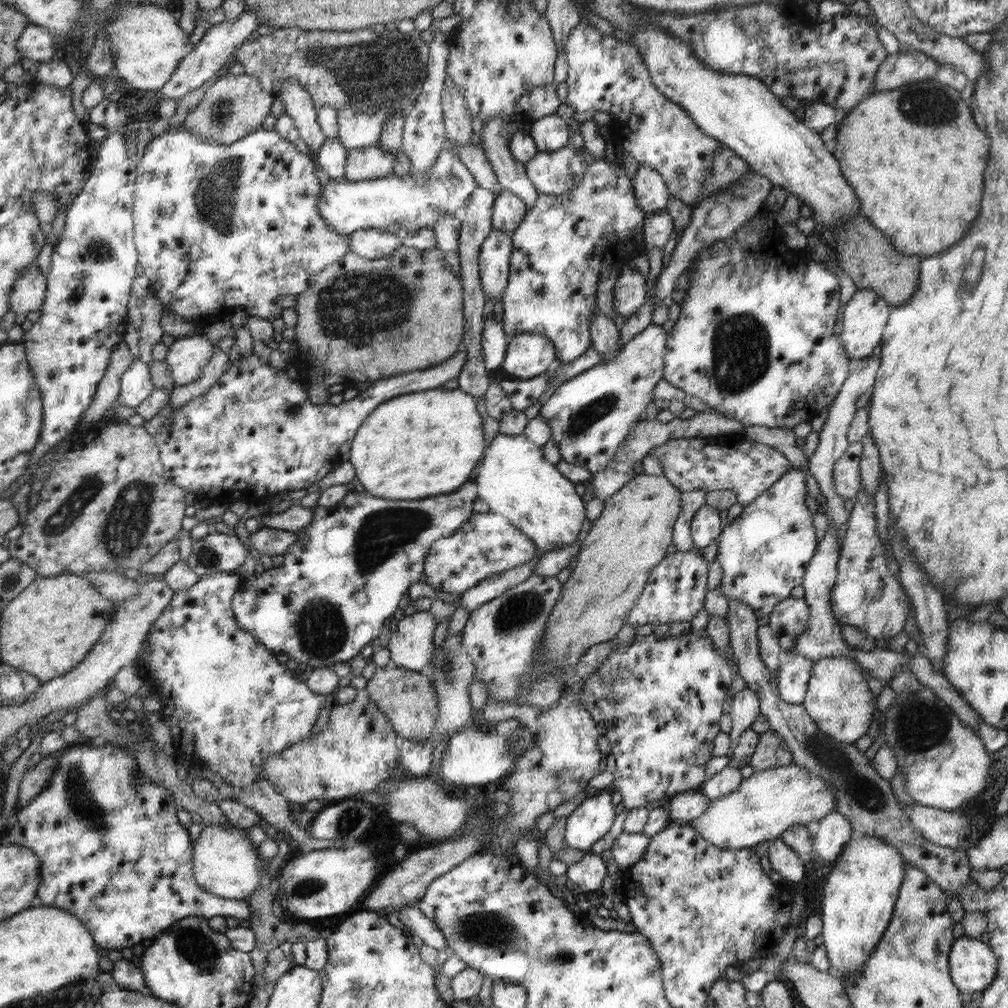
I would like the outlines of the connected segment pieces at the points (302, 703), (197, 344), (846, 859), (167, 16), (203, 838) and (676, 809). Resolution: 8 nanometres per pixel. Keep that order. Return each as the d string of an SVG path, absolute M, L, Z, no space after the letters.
M217 572L201 576L194 586L186 590L175 591L169 606L164 610L164 614L153 623L153 628L149 631L149 636L145 640L141 654L136 660L136 665L139 667L144 682L148 680L152 692L158 693L158 696L160 696L162 709L158 714L162 723L170 730L173 744L181 756L196 768L199 766L209 767L212 772L219 774L226 783L238 788L250 787L252 784L261 781L263 765L272 754L280 754L286 751L286 748L291 748L294 744L306 741L310 737L312 726L314 726L314 722L318 718L318 712L320 712L324 700L328 702L328 695L324 698L324 694L314 692L302 678L293 674L293 670L278 662L276 654L270 652L256 637L252 636L248 631L244 631L238 625L233 610L233 599L236 598L237 591L240 590L241 579L242 577L237 573Z
M205 335L176 338L168 347L165 360L175 386L190 384L204 374L213 357L214 346Z
M852 838L845 844L828 874L822 900L823 947L830 960L830 972L842 981L848 972L858 972L889 928L900 885L904 881L905 857L882 838Z
M152 1L142 6L120 8L116 16L110 16L108 20L110 22L103 28L104 38L108 38L114 54L115 73L137 92L160 90L178 70L178 63L194 50L195 43L188 44L184 30L178 26L178 20L168 7Z
M206 824L194 844L194 880L202 888L228 900L248 899L260 885L260 853L238 827Z
M688 790L674 795L666 804L671 822L686 822L702 816L711 800L701 790Z

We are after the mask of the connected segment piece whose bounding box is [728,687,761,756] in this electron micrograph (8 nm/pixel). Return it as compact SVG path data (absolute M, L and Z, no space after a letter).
M746 687L742 691L734 695L734 699L730 702L730 714L732 720L732 729L729 736L732 741L731 749L728 756L732 753L734 746L739 742L740 736L748 729L760 716L758 696L754 690Z

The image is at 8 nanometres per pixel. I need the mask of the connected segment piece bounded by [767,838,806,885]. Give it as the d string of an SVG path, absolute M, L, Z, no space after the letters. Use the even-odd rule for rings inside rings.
M780 838L772 841L772 847L767 853L771 868L779 872L789 885L802 881L806 868L802 860L798 860L798 853Z

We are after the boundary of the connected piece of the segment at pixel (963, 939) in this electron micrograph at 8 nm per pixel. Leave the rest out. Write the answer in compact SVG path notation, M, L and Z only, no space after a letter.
M961 936L951 944L949 970L952 983L962 996L986 990L998 970L992 948L980 938Z

